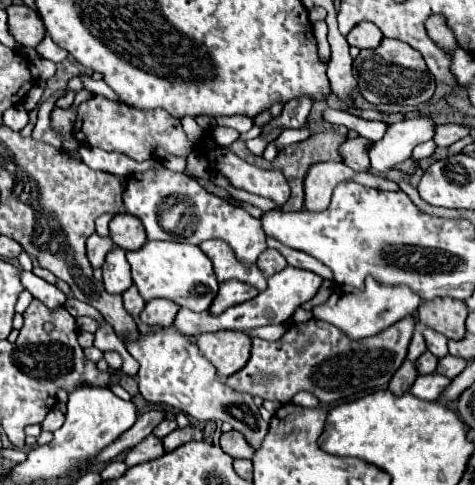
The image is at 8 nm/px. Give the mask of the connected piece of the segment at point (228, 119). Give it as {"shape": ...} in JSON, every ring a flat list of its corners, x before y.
{"shape":[[218,116,216,118,216,124,218,126,228,126,228,128,234,128,238,132,248,132,252,126,254,126,254,118,250,116]]}

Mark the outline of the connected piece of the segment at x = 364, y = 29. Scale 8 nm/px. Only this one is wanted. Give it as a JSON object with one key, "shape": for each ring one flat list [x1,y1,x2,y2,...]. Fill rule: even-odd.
{"shape":[[360,22,346,36,348,44,356,46,356,48,374,48,380,44,382,38,384,38,384,34,380,32,380,28,376,24,370,24,370,22]]}

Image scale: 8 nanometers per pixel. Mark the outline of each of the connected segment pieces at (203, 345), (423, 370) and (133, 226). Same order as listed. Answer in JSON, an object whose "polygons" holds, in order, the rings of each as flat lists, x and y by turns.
{"polygons":[[[212,332,202,334,196,340,200,352,214,364,220,378,242,370,250,360,252,338,246,332]],[[424,352,418,360,416,360,416,368,420,374,434,374,436,372,436,366,438,366,438,358,430,352]],[[116,214,110,220,110,238,116,246,124,250,140,250,146,242,146,232,142,230,140,218,134,218,132,214]]]}

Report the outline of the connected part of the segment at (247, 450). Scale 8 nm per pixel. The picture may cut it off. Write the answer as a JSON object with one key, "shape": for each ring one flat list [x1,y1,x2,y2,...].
{"shape":[[236,430,224,432,220,438,220,446,232,458,252,458,254,456,254,446,250,446,250,442,246,442,244,434,238,434]]}

